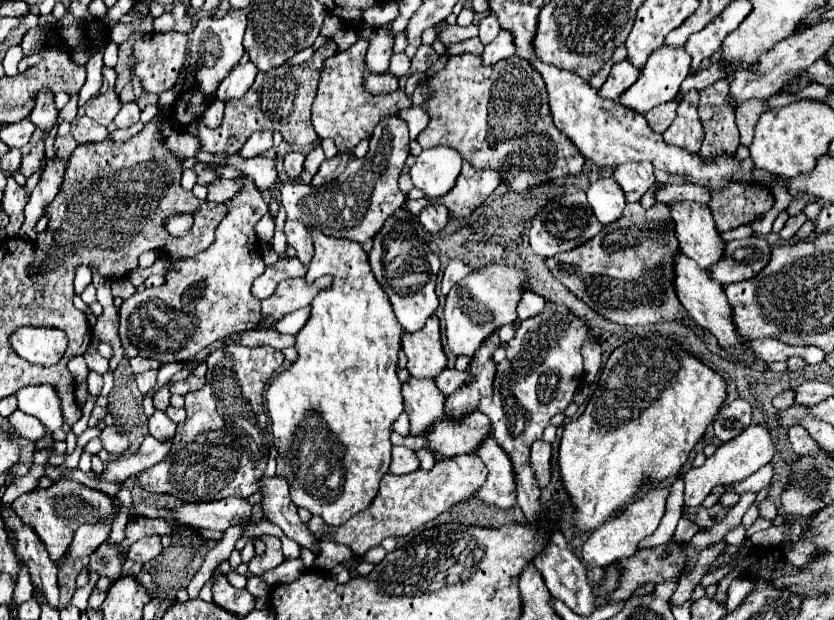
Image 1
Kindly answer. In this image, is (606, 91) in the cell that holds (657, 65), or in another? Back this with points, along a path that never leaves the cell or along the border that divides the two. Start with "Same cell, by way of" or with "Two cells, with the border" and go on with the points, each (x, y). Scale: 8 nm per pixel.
Two cells, with the border (617, 101), (637, 81), (641, 70)

